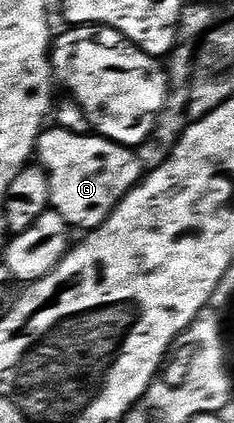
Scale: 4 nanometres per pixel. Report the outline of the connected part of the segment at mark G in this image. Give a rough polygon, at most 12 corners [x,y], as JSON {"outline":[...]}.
{"outline":[[45,128],[51,212],[99,227],[142,180],[135,148]]}

